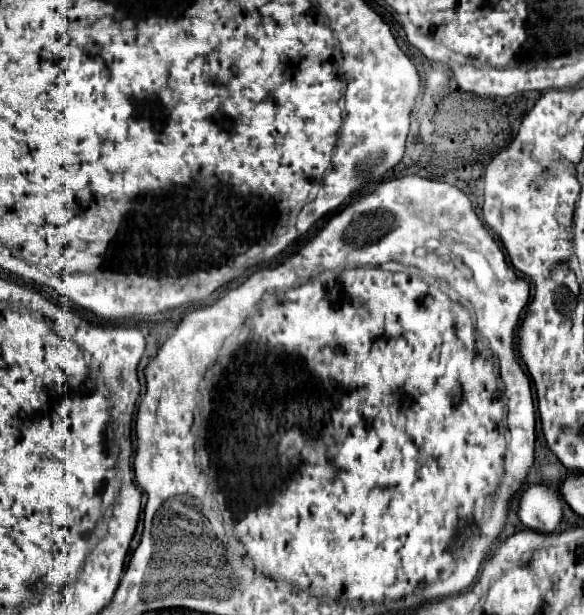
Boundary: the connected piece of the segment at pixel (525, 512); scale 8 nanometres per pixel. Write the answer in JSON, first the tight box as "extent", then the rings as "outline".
{"extent":[518,486,564,532],"outline":[[[528,486],[518,504],[518,516],[524,526],[536,532],[554,532],[564,516],[562,500],[550,486]]]}

